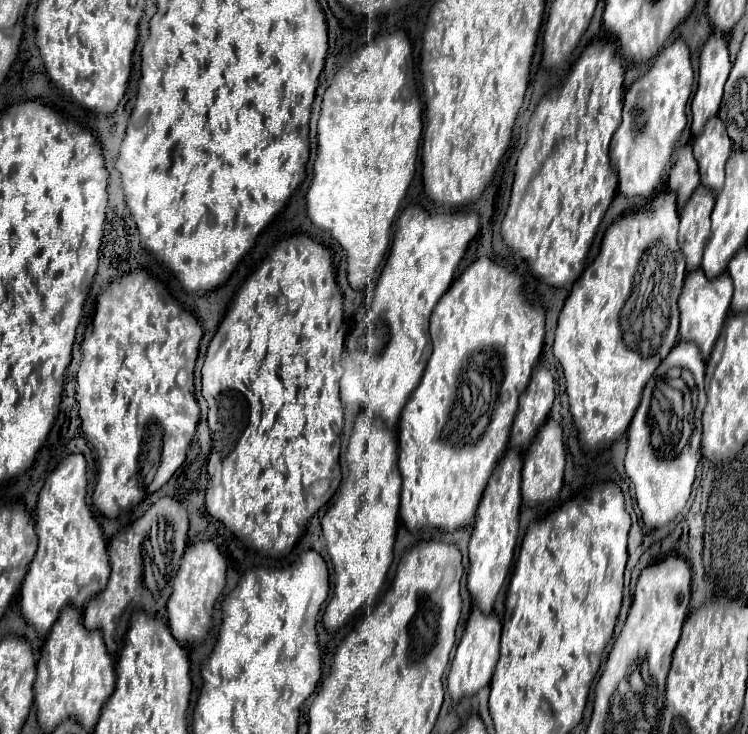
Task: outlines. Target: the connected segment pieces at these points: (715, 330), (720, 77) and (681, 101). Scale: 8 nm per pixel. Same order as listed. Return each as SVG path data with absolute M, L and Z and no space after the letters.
M694 270L686 276L684 290L680 294L680 338L696 342L704 360L708 360L710 350L720 334L720 328L724 324L728 306L732 298L732 282L728 274L720 274L718 278L710 280L702 274L702 270Z
M714 30L700 52L698 90L692 98L692 136L698 136L710 116L714 116L722 102L724 82L730 74L728 42L720 30Z
M676 38L654 58L650 70L626 90L622 124L610 142L610 162L618 172L618 190L624 196L648 198L654 194L670 162L672 148L686 126L686 104L692 94L692 82L690 50L682 38Z

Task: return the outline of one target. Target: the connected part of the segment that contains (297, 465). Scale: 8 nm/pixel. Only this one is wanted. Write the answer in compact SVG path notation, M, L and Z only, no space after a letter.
M292 234L282 238L268 256L252 272L240 290L236 292L230 310L218 326L216 336L212 338L204 366L200 370L202 376L202 396L208 402L208 426L212 434L212 452L208 458L208 490L206 490L206 510L210 516L220 520L234 536L238 536L244 544L252 548L260 548L270 556L286 554L300 540L306 530L308 520L334 496L340 484L340 432L342 432L342 404L338 396L338 380L344 372L342 368L342 352L344 352L344 312L342 312L342 292L336 282L336 272L332 264L330 248L314 242L308 234Z

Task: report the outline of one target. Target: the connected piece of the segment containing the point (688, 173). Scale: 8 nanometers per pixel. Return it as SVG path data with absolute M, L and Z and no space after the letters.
M690 144L680 146L674 150L672 158L672 168L668 174L668 188L678 194L678 206L682 208L690 194L696 190L700 184L700 174L698 174L698 162L692 156Z

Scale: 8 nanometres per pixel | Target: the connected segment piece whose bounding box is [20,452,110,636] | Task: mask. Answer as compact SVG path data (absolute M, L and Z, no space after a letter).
M74 452L64 456L58 466L52 470L52 474L46 478L42 490L40 490L34 510L36 518L36 534L38 534L38 552L28 568L28 574L22 582L20 588L20 606L26 622L30 622L38 634L46 636L56 622L60 610L68 604L76 608L84 608L86 602L100 594L106 588L106 582L110 578L110 562L108 562L108 552L106 552L106 540L102 534L102 528L98 522L92 518L88 506L86 506L86 458L82 452Z

